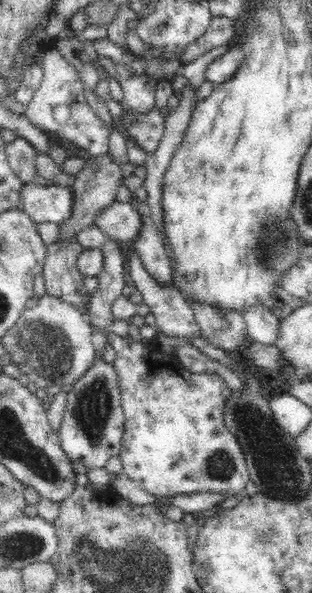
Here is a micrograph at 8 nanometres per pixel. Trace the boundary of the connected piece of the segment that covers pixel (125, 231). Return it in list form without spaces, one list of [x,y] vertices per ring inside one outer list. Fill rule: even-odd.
[[[114,200],[96,216],[94,226],[102,231],[110,240],[120,243],[134,241],[140,233],[141,219],[139,213],[130,202],[122,203]]]

